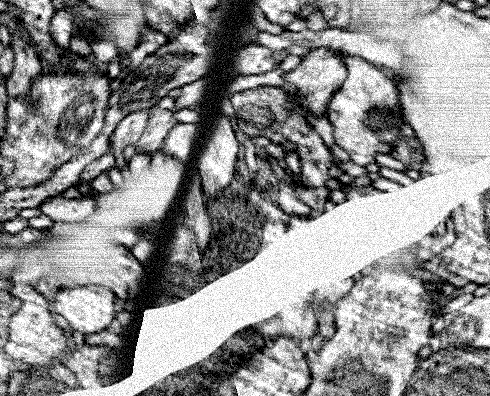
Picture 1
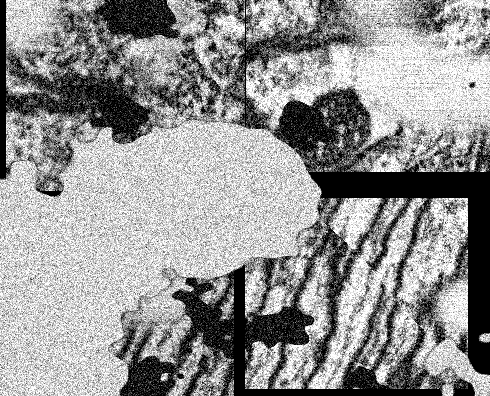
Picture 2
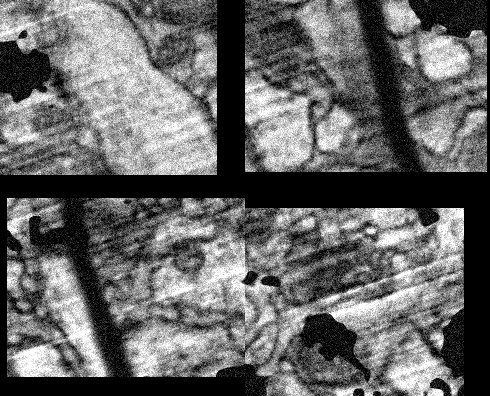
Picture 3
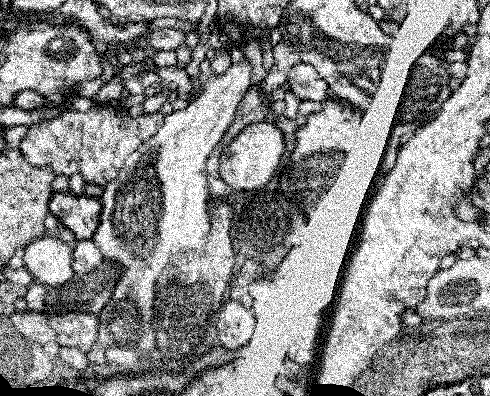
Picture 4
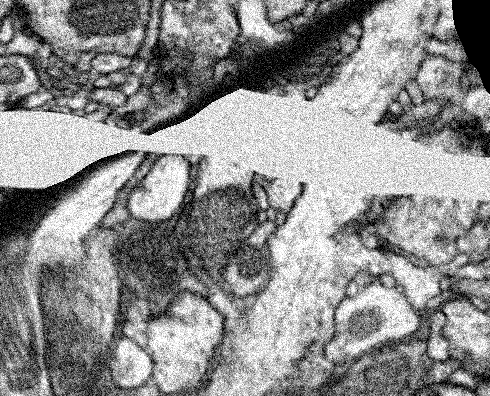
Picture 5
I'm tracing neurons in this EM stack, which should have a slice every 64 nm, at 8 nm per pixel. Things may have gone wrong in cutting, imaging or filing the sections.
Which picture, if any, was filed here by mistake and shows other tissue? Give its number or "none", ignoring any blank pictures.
2

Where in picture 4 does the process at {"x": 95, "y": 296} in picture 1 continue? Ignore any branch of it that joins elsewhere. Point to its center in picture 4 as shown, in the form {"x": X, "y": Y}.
{"x": 49, "y": 259}

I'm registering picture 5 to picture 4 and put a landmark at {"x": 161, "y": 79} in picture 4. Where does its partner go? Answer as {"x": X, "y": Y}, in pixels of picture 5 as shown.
{"x": 100, "y": 98}

